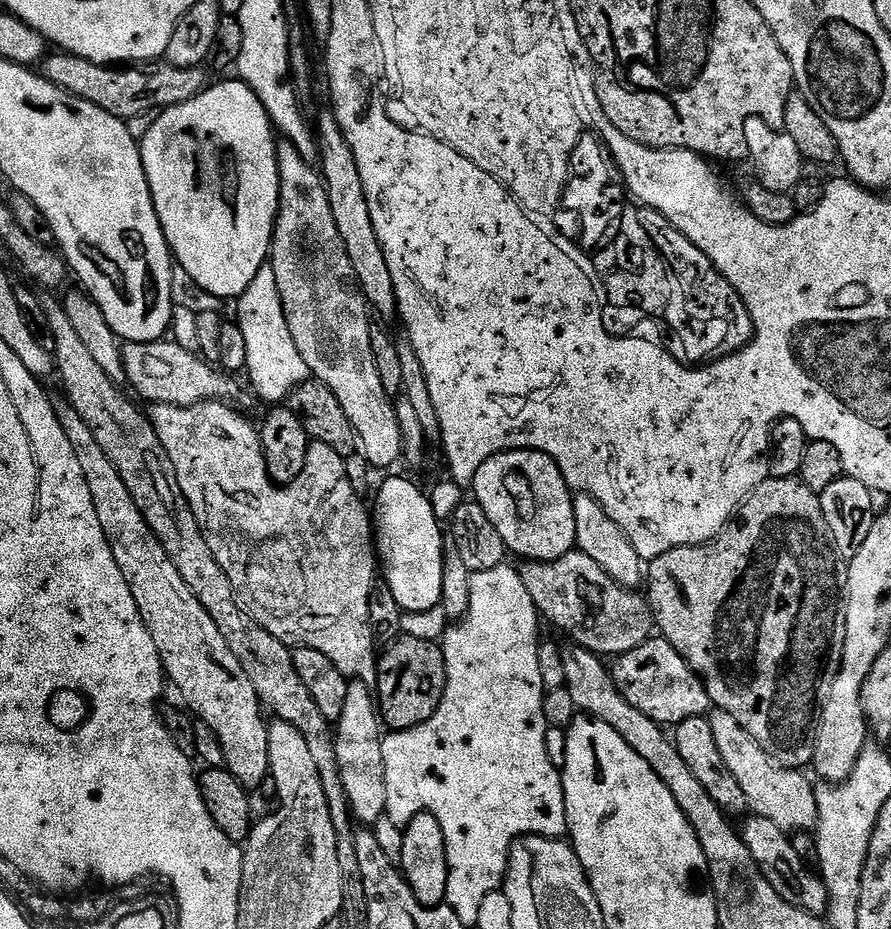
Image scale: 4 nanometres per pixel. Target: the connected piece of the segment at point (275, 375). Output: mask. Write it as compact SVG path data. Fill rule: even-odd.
M265 266L254 274L254 282L241 296L235 305L235 319L240 325L242 334L246 334L246 376L252 379L252 388L264 400L269 400L269 405L276 406L287 401L288 395L302 382L310 379L310 373L306 362L302 362L302 354L298 354L298 346L294 346L294 337L290 334L290 326L286 326L286 314L282 310L282 300L278 294L278 284L274 282L274 270L271 266Z

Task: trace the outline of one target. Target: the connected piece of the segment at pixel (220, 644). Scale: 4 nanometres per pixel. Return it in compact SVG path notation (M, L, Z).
M57 399L55 406L58 422L62 422L62 430L66 430L66 438L70 438L70 446L74 446L74 454L78 454L82 474L86 474L86 486L90 486L90 498L94 498L94 514L98 514L98 526L102 526L102 534L106 534L106 542L114 554L114 562L118 562L118 570L122 570L122 578L126 578L126 586L130 586L130 594L134 594L134 602L142 614L142 622L146 622L146 630L150 630L150 638L154 638L154 646L158 646L160 661L164 663L164 670L171 687L173 684L180 691L181 698L185 700L183 703L191 709L195 719L205 724L218 738L224 755L224 767L231 776L246 790L258 789L262 785L262 780L270 775L268 724L266 719L264 720L265 713L262 711L254 685L250 683L250 678L246 678L246 670L242 670L242 662L238 662L238 658L234 658L234 650L226 646L226 638L222 638L222 630L214 626L214 618L206 614L206 606L202 606L202 602L194 598L190 586L182 582L182 574L178 574L178 566L170 562L162 542L158 542L146 518L142 518L142 510L134 506L134 498L130 498L130 490L126 490L126 482L122 482L122 474L114 470L114 462L110 462L102 446L94 442L94 434L90 434L90 426L82 422L78 410L74 410L67 399Z

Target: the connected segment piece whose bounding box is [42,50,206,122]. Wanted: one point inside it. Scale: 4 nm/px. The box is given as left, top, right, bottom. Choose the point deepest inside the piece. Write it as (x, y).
(126, 91)

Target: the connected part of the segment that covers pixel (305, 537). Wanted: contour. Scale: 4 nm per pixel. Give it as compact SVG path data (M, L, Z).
M203 400L200 404L191 404L183 408L177 404L154 404L150 408L150 419L154 430L160 439L160 445L166 450L170 462L176 471L178 486L190 506L194 510L194 518L206 538L206 542L213 552L218 566L226 570L226 578L230 578L232 590L236 593L243 609L249 616L253 616L274 638L283 644L297 648L313 648L322 650L342 674L352 680L372 686L376 683L376 661L378 659L378 641L372 635L370 626L370 590L378 579L378 557L376 555L376 541L374 539L374 520L370 515L370 508L363 504L361 493L354 490L348 477L348 465L326 442L312 440L308 445L308 461L298 478L294 482L283 486L272 483L268 476L268 467L264 457L264 447L260 441L257 425L251 424L240 412L232 409L231 403L222 400Z

